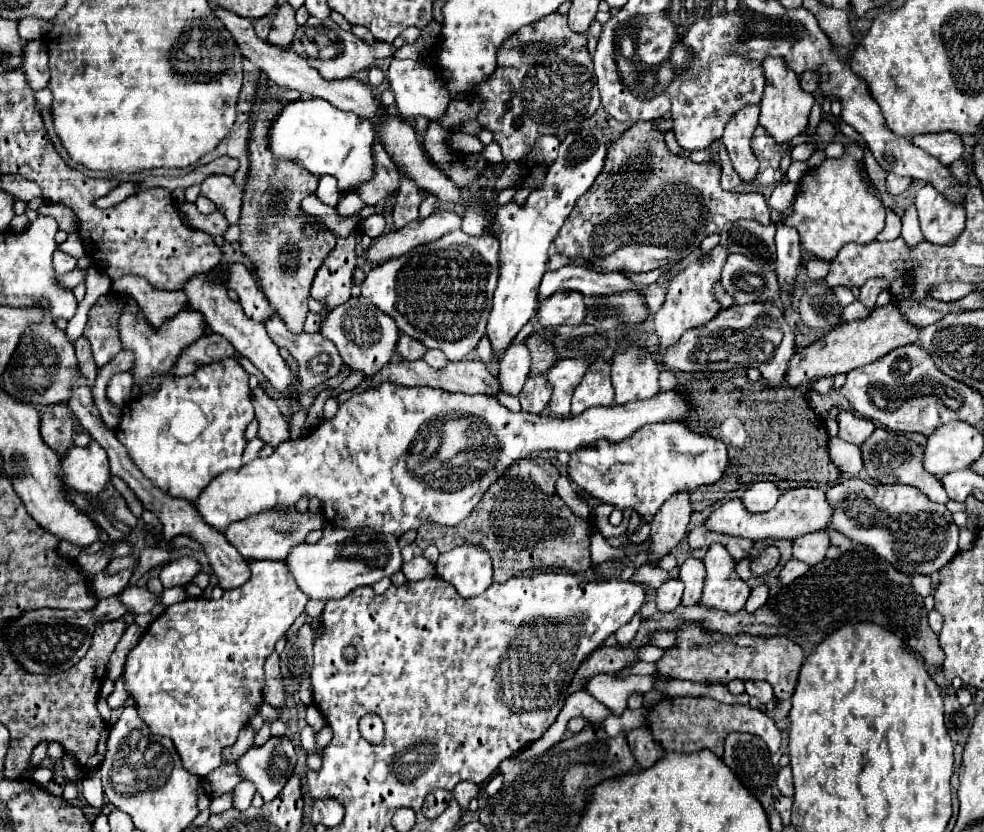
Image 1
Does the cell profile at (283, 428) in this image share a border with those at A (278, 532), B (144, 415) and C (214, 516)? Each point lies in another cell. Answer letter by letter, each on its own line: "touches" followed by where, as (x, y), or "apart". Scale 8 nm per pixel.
A: apart
B: touches (253, 405)
C: touches (282, 442)

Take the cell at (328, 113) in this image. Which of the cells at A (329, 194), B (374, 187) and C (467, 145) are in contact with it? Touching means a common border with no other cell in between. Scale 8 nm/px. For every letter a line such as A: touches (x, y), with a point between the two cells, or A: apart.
A: touches (336, 181)
B: touches (373, 166)
C: apart

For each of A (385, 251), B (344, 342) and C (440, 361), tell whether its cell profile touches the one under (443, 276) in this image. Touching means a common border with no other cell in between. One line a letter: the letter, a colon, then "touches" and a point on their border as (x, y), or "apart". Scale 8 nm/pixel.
A: touches (416, 246)
B: touches (382, 311)
C: touches (442, 351)

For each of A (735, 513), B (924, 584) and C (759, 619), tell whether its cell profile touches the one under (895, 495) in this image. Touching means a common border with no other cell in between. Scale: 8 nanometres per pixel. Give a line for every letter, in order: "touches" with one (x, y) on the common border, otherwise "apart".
A: touches (831, 504)
B: touches (920, 574)
C: touches (875, 553)

